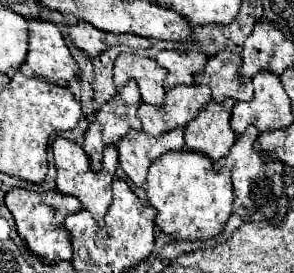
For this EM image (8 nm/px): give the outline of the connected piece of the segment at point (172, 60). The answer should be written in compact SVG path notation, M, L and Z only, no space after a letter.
M161 50L157 54L159 66L167 70L165 78L165 88L169 90L171 86L177 84L193 84L193 76L198 70L204 70L207 57L198 52L177 52L177 50Z

